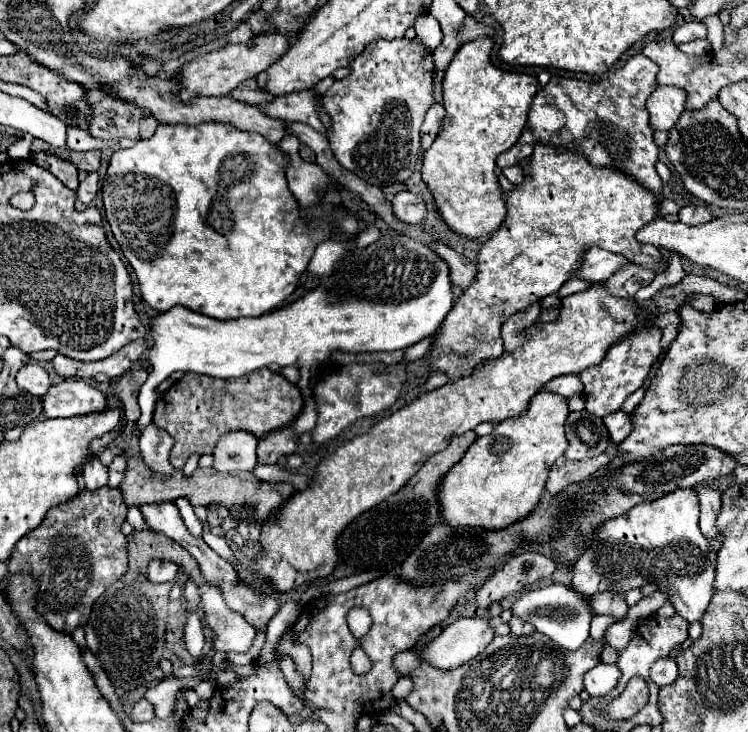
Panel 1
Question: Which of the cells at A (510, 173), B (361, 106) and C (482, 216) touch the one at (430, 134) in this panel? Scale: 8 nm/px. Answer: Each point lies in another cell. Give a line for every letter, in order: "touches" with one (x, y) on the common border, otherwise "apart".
A: apart
B: touches (422, 124)
C: touches (440, 129)

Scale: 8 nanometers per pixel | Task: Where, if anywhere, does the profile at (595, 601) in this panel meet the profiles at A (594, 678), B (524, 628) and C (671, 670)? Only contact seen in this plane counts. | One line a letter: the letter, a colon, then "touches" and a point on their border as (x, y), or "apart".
A: apart
B: apart
C: apart

